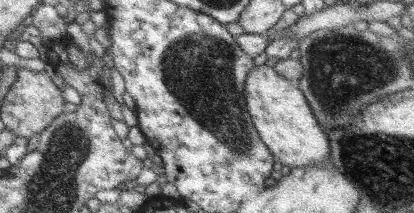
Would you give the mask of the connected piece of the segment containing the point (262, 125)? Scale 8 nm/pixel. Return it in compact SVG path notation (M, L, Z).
M254 65L247 75L244 91L246 107L260 139L283 167L315 167L330 158L328 135L320 127L297 82L287 80L273 67Z

